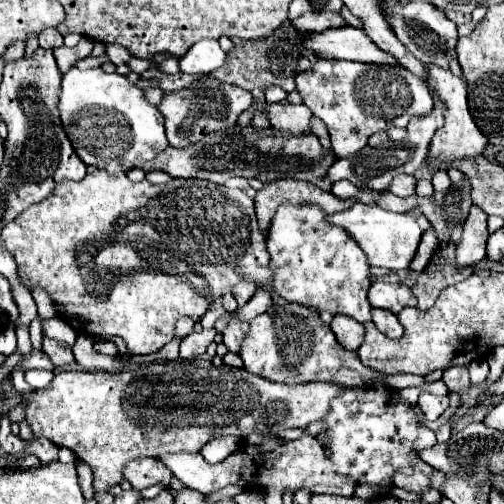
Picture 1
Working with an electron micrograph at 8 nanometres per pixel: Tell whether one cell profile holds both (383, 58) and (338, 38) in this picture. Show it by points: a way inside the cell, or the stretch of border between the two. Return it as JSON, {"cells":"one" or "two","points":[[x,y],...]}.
{"cells":"one","points":[[361,52]]}

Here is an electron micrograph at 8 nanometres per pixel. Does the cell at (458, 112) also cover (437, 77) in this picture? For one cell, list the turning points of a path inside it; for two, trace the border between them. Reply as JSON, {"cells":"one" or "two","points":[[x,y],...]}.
{"cells":"one","points":[[448,96]]}

